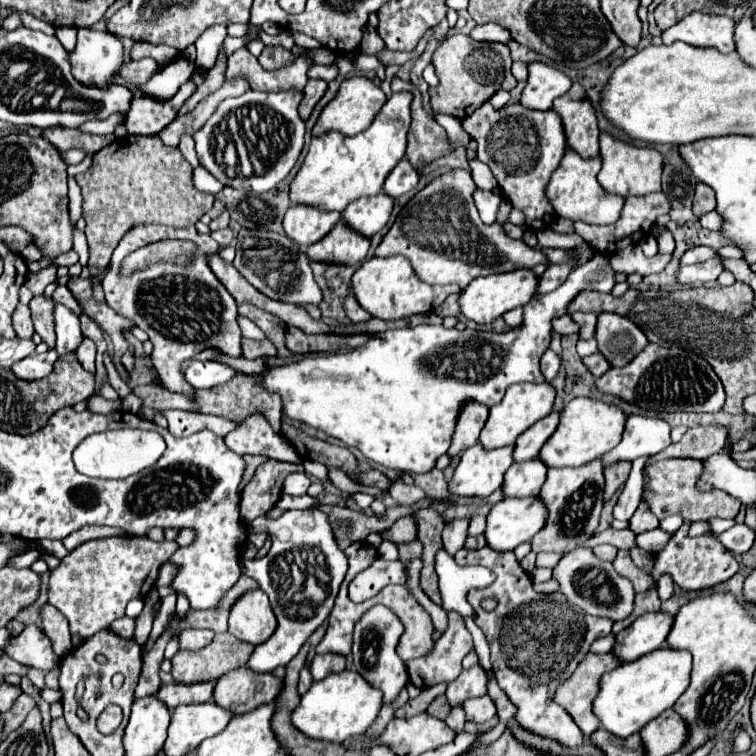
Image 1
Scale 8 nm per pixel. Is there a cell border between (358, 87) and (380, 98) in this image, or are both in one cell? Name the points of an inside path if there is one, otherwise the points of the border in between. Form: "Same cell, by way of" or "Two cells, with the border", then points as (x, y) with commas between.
Same cell, by way of (369, 91)

